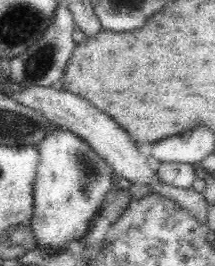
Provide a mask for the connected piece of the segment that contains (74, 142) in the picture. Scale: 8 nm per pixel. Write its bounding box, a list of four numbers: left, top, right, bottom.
[31,126,114,250]

